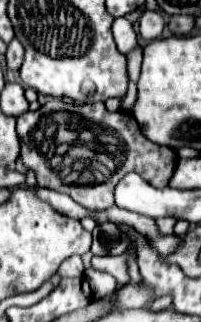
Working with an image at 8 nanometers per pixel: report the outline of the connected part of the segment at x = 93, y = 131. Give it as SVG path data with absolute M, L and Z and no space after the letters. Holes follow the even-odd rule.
M58 103L56 111L54 107L50 111L48 107L28 111L18 117L18 137L20 137L20 159L26 165L26 169L38 173L36 177L38 187L48 187L66 193L76 203L96 211L114 205L114 187L126 173L134 171L140 177L144 177L150 185L166 187L178 163L178 153L174 149L152 145L152 141L146 141L138 123L128 111L110 113L104 107L104 103L88 103L84 107ZM82 131L88 131L86 143L78 147L78 151L72 151L74 145L78 145L76 143L78 133ZM96 177L106 177L106 181L98 183Z

